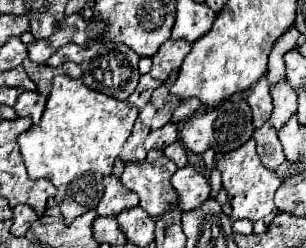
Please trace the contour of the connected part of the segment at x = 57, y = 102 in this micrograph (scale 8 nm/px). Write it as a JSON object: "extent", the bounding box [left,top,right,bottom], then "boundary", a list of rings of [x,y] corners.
{"extent":[18,76,138,224],"boundary":[[[56,76],[52,80],[52,92],[40,124],[24,132],[18,144],[28,176],[54,180],[58,188],[56,202],[66,224],[72,224],[72,220],[98,206],[104,192],[102,178],[112,174],[112,164],[130,136],[136,118],[138,108],[134,104],[90,90],[80,78]]]}

